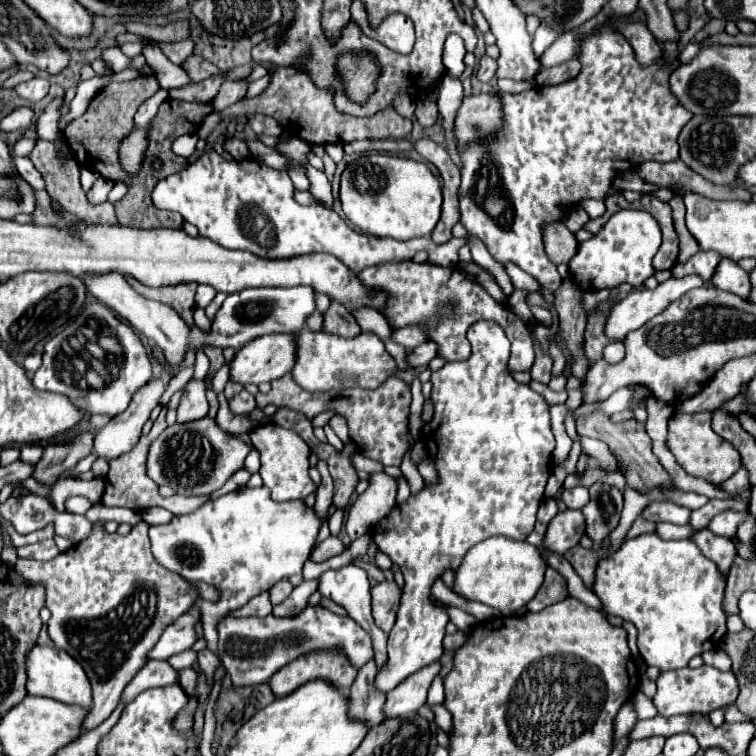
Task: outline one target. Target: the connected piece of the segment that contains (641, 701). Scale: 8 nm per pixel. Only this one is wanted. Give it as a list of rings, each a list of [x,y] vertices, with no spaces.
[[[638,692],[634,697],[633,703],[639,720],[649,719],[657,716],[658,712],[653,704],[652,699],[648,698],[642,692]]]

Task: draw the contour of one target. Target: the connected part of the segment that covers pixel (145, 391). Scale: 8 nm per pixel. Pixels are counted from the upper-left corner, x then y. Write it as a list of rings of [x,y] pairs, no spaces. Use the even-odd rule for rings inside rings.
[[[163,372],[157,380],[151,380],[149,384],[145,384],[135,396],[133,396],[133,402],[129,404],[129,408],[125,410],[125,412],[121,412],[121,414],[117,414],[113,420],[109,420],[97,434],[95,434],[95,438],[93,438],[93,450],[91,450],[91,454],[93,456],[97,456],[97,458],[105,458],[105,460],[113,460],[113,458],[119,458],[121,454],[125,454],[125,452],[129,452],[137,442],[139,442],[139,436],[141,436],[141,428],[143,428],[143,424],[149,420],[149,414],[151,414],[151,410],[157,406],[157,402],[159,402],[159,398],[161,398],[161,394],[165,392],[165,386],[167,386],[167,382],[171,380],[172,377],[167,374],[167,372]]]

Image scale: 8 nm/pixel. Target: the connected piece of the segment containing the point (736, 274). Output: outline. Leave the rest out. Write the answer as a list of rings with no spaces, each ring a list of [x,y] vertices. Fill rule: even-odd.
[[[723,258],[721,266],[717,266],[717,274],[713,276],[713,286],[725,292],[733,292],[741,298],[747,298],[751,290],[747,272],[741,270],[735,262],[727,262],[727,258]]]

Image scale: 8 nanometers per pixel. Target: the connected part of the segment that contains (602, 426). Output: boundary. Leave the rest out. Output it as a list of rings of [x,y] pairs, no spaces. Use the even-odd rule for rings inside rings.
[[[597,412],[597,414],[591,414],[589,418],[579,418],[577,432],[581,436],[607,442],[607,446],[611,448],[613,456],[617,458],[617,462],[621,466],[623,476],[627,478],[627,486],[641,490],[641,492],[649,492],[655,486],[671,486],[671,480],[669,480],[665,468],[659,464],[657,456],[651,452],[651,442],[649,442],[649,434],[645,432],[645,424],[639,424],[637,420],[631,420],[625,424],[613,424],[613,422],[609,422],[609,416]]]

